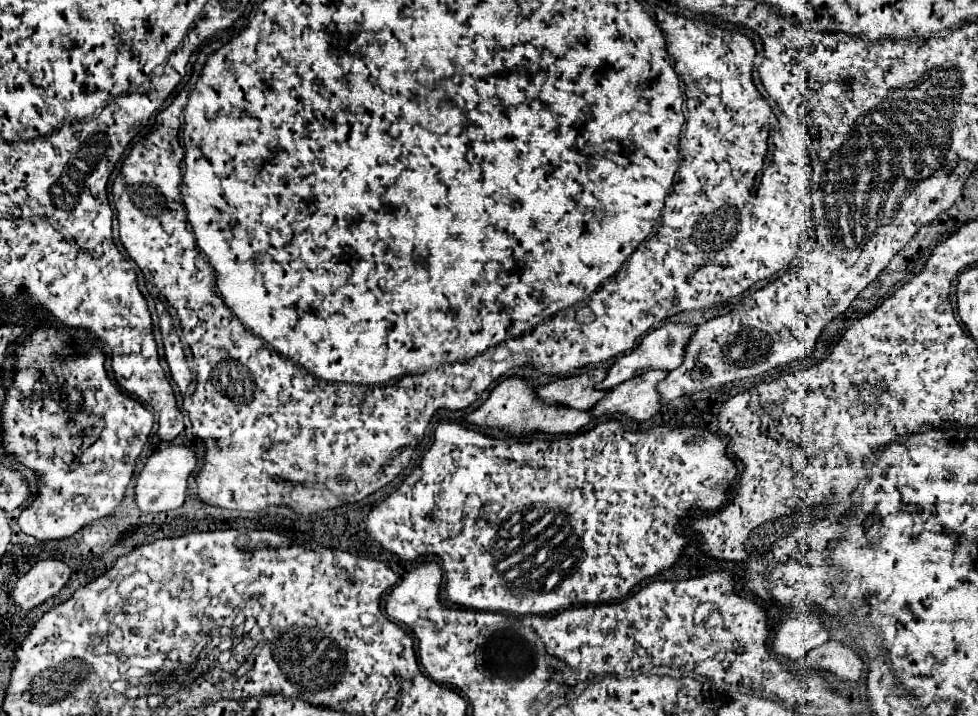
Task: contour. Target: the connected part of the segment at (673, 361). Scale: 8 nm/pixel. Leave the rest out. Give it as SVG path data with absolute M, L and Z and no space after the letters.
M668 323L668 325L662 325L654 331L650 331L636 349L632 349L630 353L618 357L614 361L614 365L608 369L608 375L604 377L604 381L600 381L596 387L602 389L602 391L610 391L612 387L628 381L628 379L634 379L646 371L652 371L652 369L662 369L662 371L672 371L678 367L678 363L682 363L684 359L684 347L690 339L690 335L694 333L696 327L690 327L690 325L674 325L674 323Z

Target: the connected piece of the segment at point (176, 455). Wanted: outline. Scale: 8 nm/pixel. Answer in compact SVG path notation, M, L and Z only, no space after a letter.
M166 447L148 457L144 469L140 471L134 487L134 501L140 511L144 513L162 513L182 507L186 499L186 485L188 477L196 467L196 453L190 447Z

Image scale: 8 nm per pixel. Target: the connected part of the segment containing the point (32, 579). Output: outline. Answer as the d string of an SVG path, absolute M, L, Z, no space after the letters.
M58 559L38 561L26 575L22 575L12 591L14 603L28 611L54 597L68 581L70 567Z

